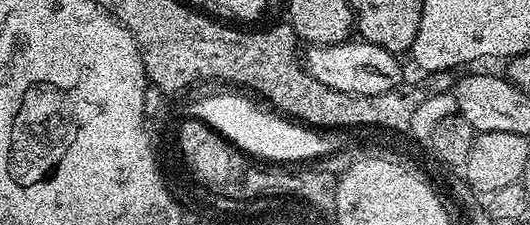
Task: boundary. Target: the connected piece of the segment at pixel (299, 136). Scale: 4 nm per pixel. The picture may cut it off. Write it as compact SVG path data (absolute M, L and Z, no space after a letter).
M228 92L232 93L216 93L213 97L204 97L194 102L191 116L197 121L206 122L211 129L217 129L226 140L257 159L268 163L312 163L327 158L332 153L331 149L340 145L336 138L339 136L335 132L317 131L275 112L271 112L268 117L260 117L260 113L256 113L260 105L255 100L247 101L236 94L239 92Z

